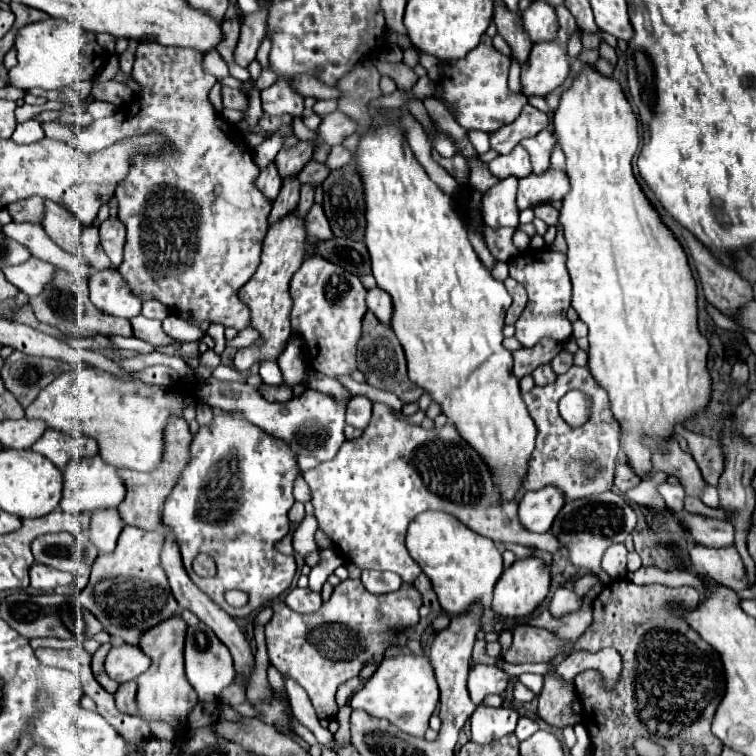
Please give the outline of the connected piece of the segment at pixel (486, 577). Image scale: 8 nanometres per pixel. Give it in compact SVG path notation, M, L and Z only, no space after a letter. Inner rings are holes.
M425 512L409 524L405 546L431 580L439 604L447 614L461 614L475 600L491 600L493 586L503 572L501 552L491 538L473 532L447 512Z

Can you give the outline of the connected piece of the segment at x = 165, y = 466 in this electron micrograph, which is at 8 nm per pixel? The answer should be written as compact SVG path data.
M169 416L167 426L163 430L163 438L165 438L165 450L163 450L163 458L157 464L157 468L149 474L143 472L133 472L127 468L119 468L117 474L121 476L127 494L125 500L119 504L119 516L123 518L125 524L129 526L139 526L143 530L159 530L161 528L161 510L163 510L163 502L169 496L169 490L173 488L173 484L179 478L179 472L185 468L185 462L189 460L189 442L193 438L193 434L189 432L189 424L185 422L185 418L181 416Z

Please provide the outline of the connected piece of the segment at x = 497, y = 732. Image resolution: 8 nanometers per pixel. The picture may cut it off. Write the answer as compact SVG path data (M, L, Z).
M477 704L475 712L471 714L471 740L477 744L489 744L505 734L511 734L517 726L519 712L515 708L491 708L485 704Z

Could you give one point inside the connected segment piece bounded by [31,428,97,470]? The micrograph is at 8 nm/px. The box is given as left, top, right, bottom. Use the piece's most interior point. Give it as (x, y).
(59, 448)

